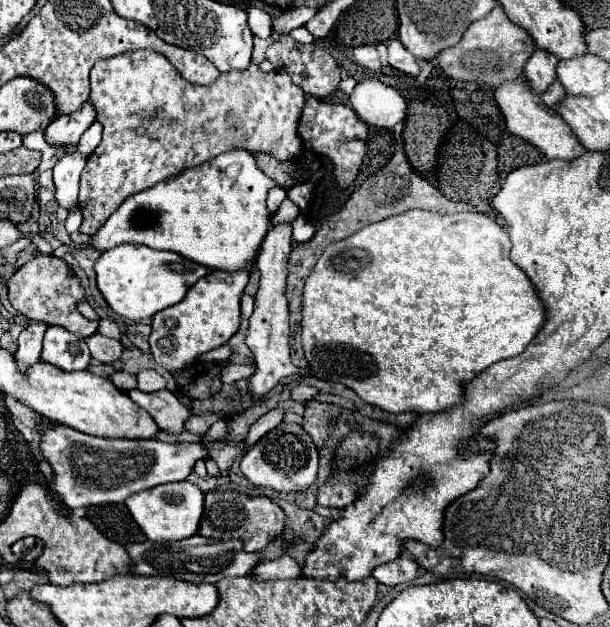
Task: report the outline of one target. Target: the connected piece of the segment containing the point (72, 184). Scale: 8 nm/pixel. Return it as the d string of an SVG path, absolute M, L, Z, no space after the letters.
M70 152L64 154L54 166L56 200L68 210L76 208L78 204L78 180L84 164L86 164L86 156L82 156L80 152Z

